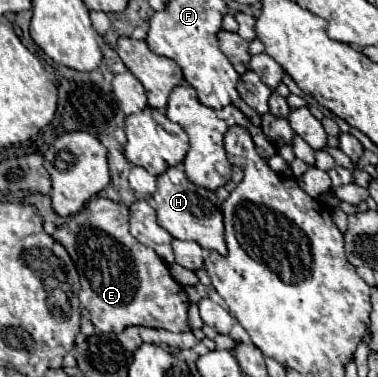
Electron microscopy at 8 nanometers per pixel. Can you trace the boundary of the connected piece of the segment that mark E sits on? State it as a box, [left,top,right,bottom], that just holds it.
[53,196,189,332]

